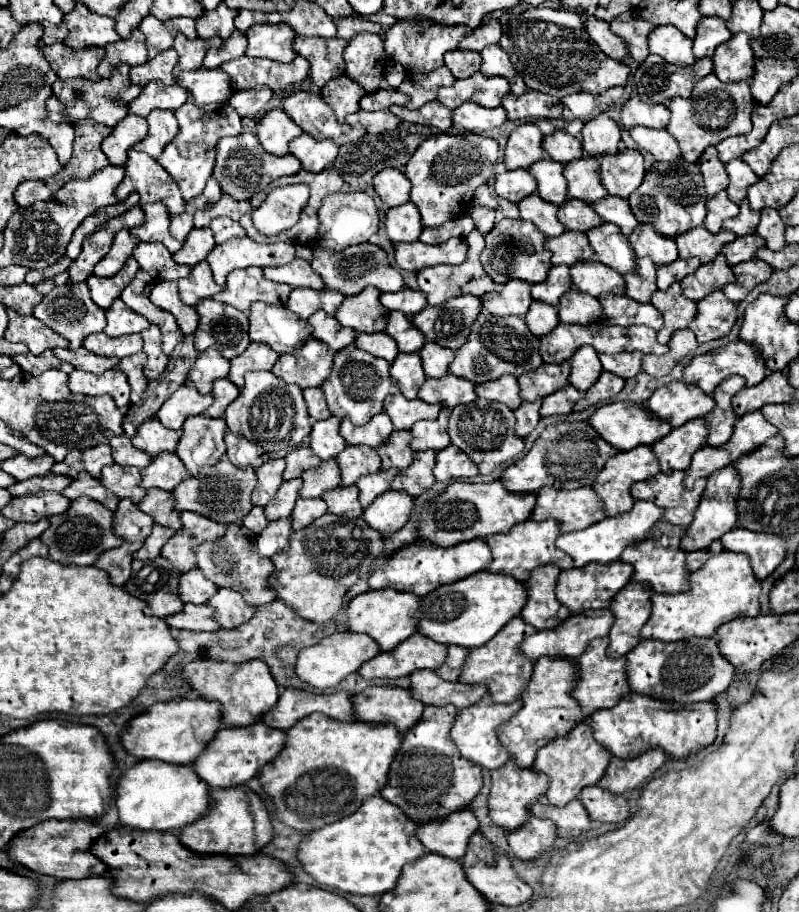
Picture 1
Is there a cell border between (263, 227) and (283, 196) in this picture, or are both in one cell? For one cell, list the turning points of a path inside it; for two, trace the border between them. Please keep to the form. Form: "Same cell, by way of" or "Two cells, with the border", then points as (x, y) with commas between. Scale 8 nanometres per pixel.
Same cell, by way of (270, 208)

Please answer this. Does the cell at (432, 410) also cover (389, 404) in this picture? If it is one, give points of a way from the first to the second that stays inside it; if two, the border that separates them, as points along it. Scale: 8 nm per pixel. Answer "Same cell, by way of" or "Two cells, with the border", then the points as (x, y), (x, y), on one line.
Same cell, by way of (410, 418)

